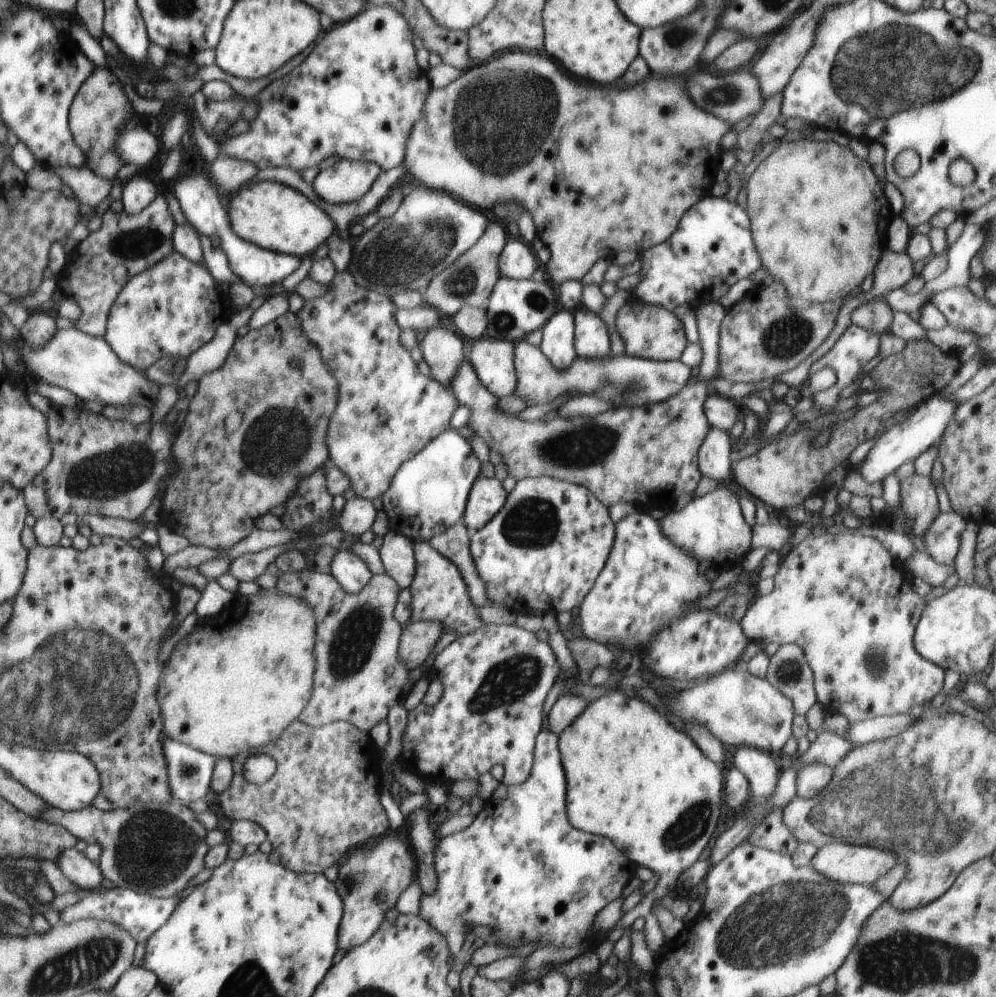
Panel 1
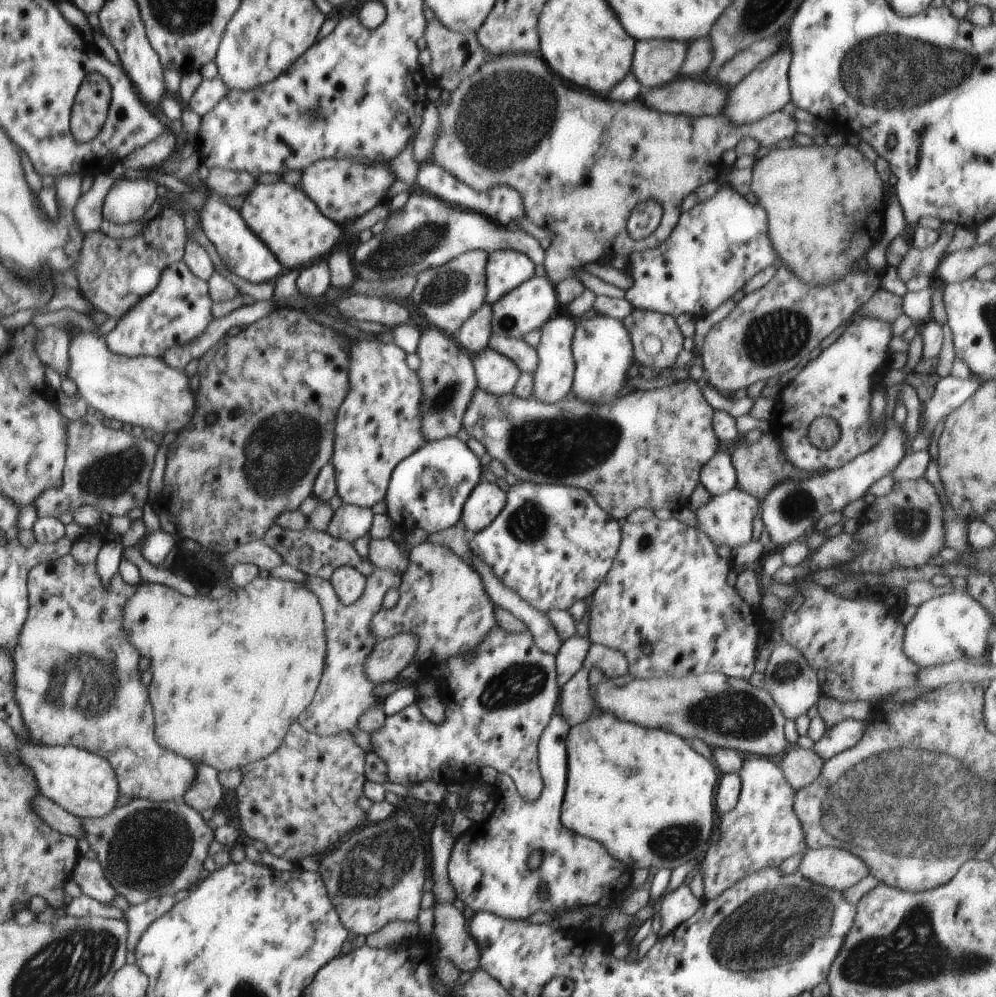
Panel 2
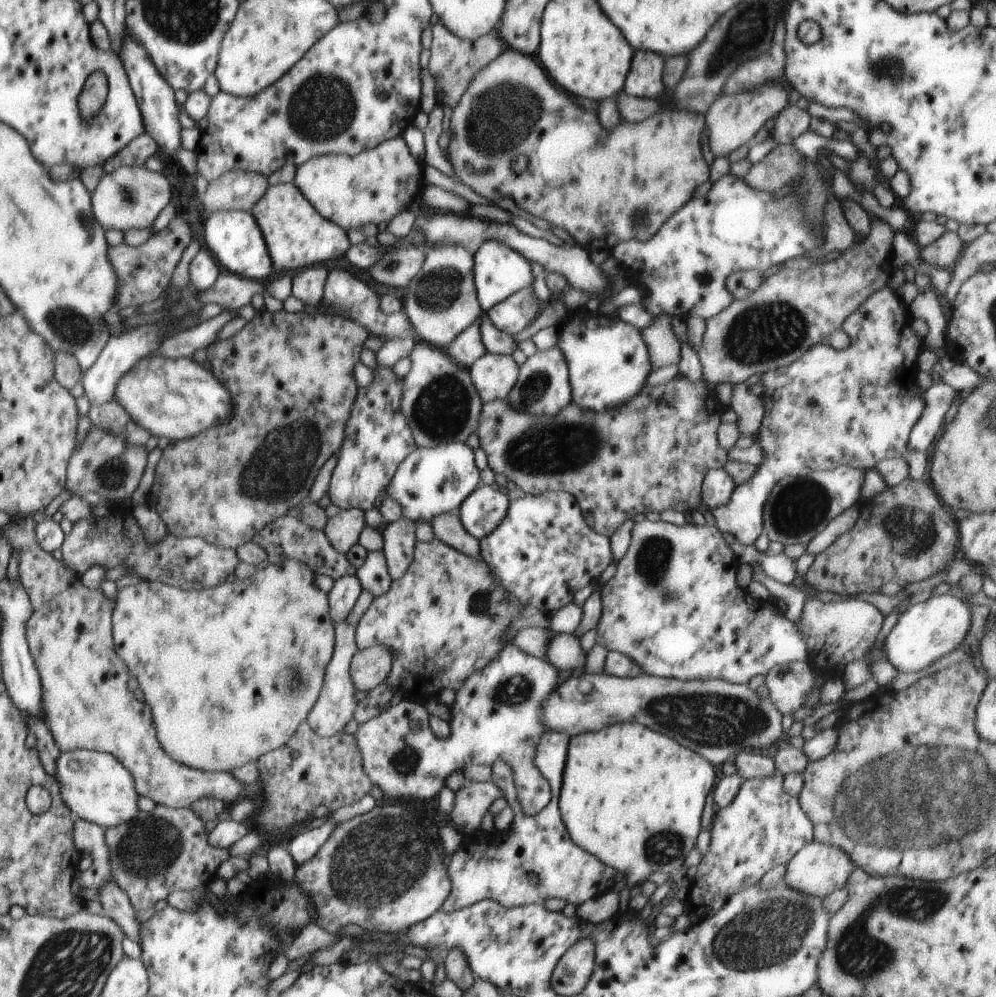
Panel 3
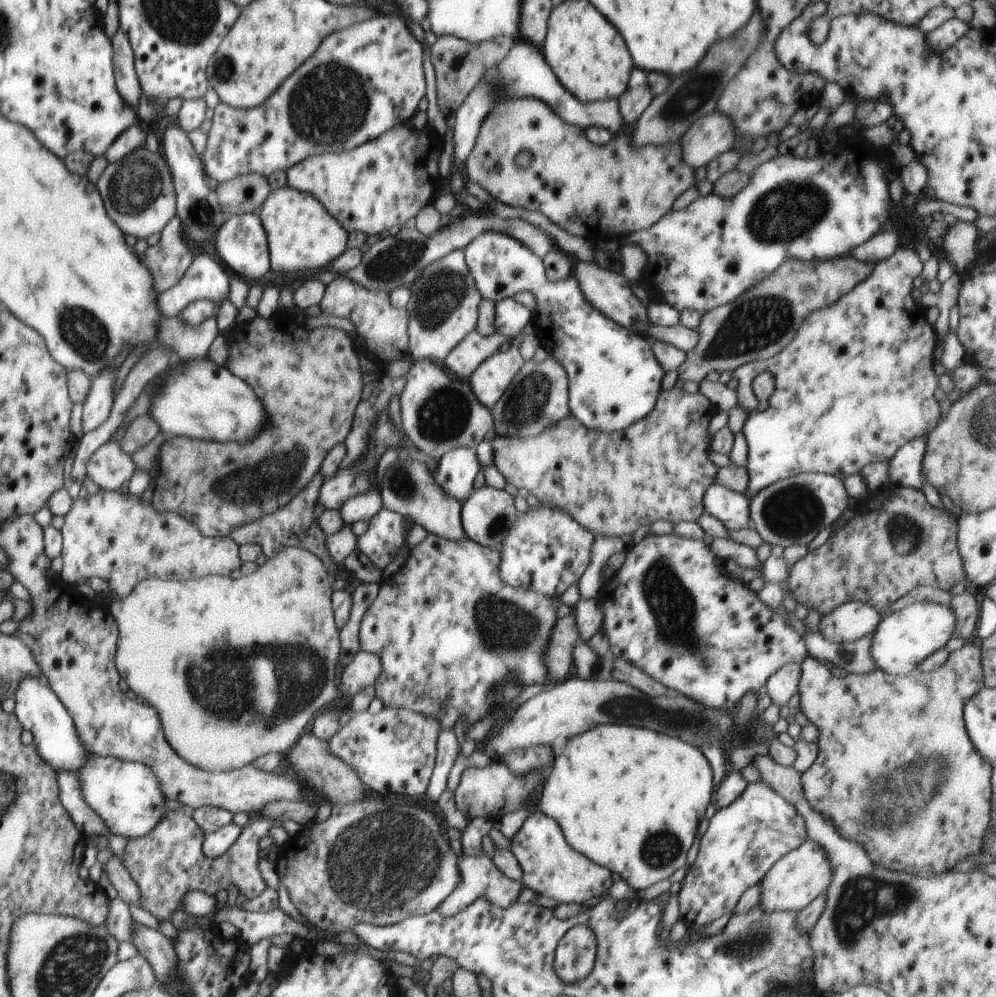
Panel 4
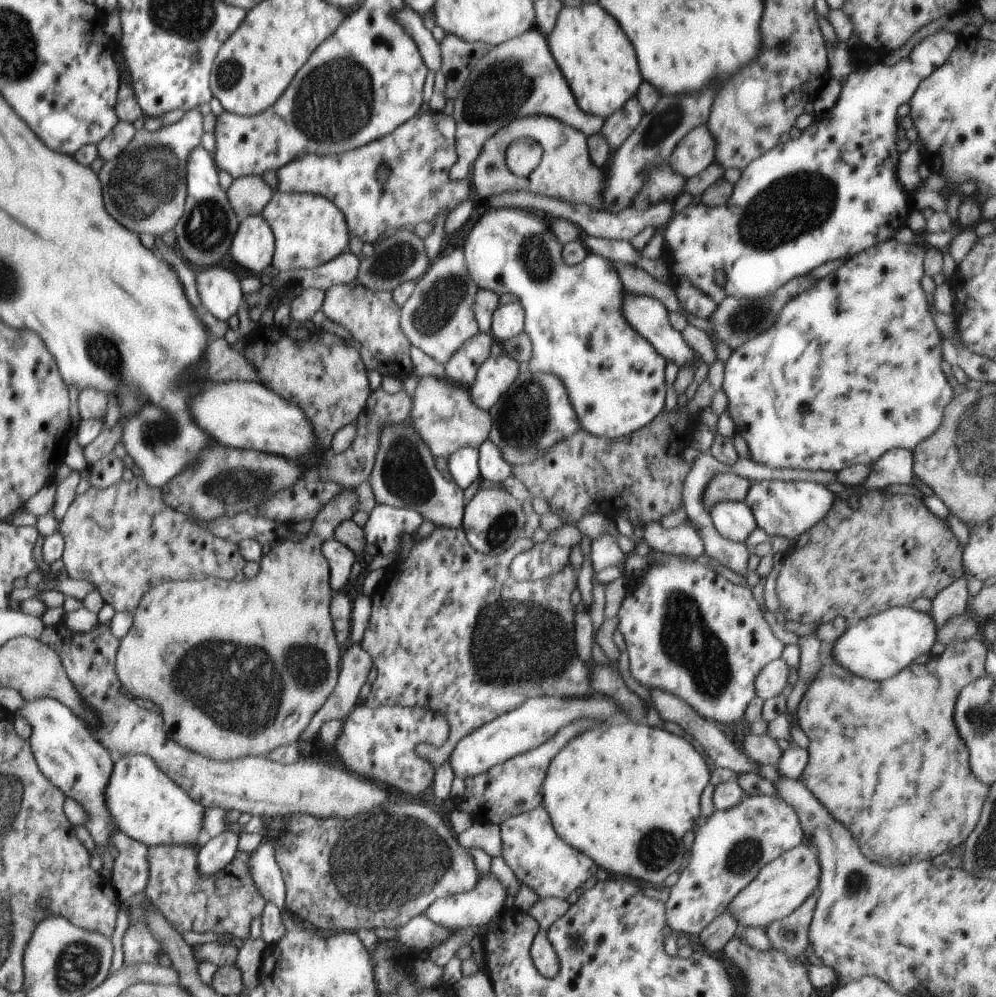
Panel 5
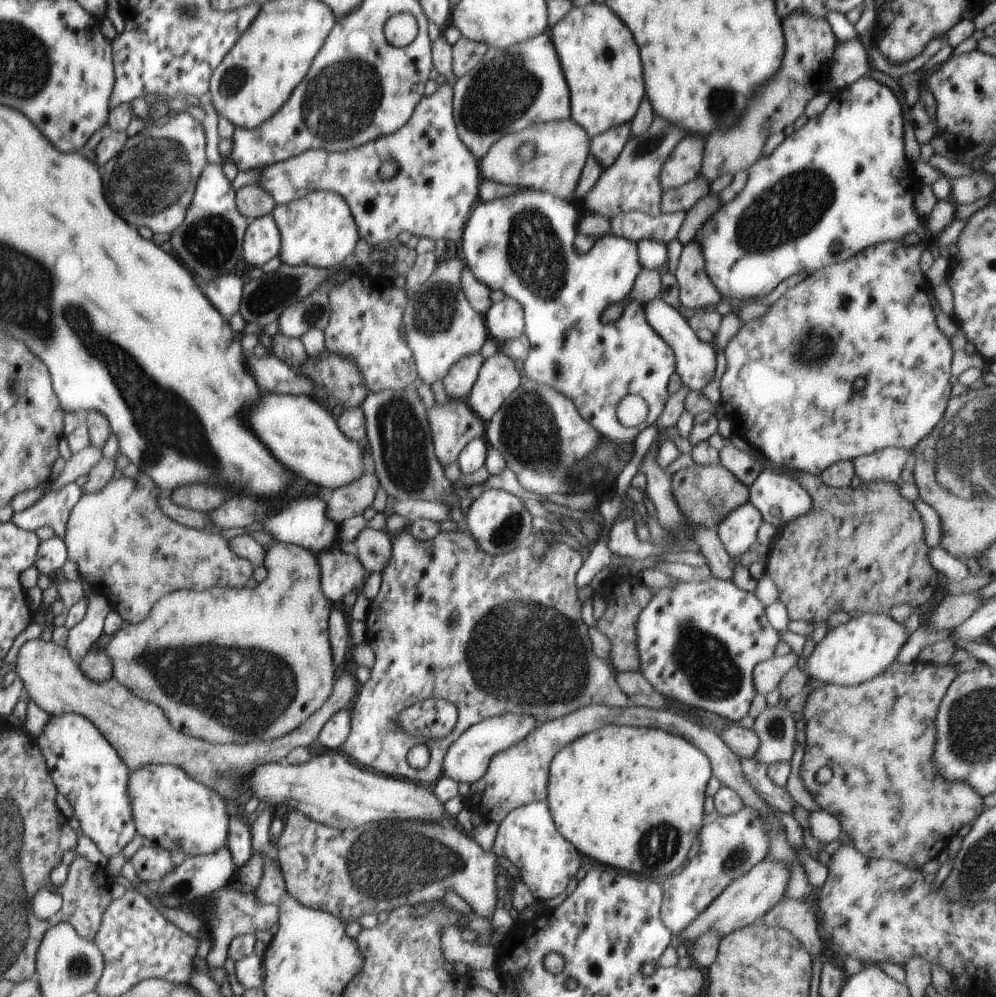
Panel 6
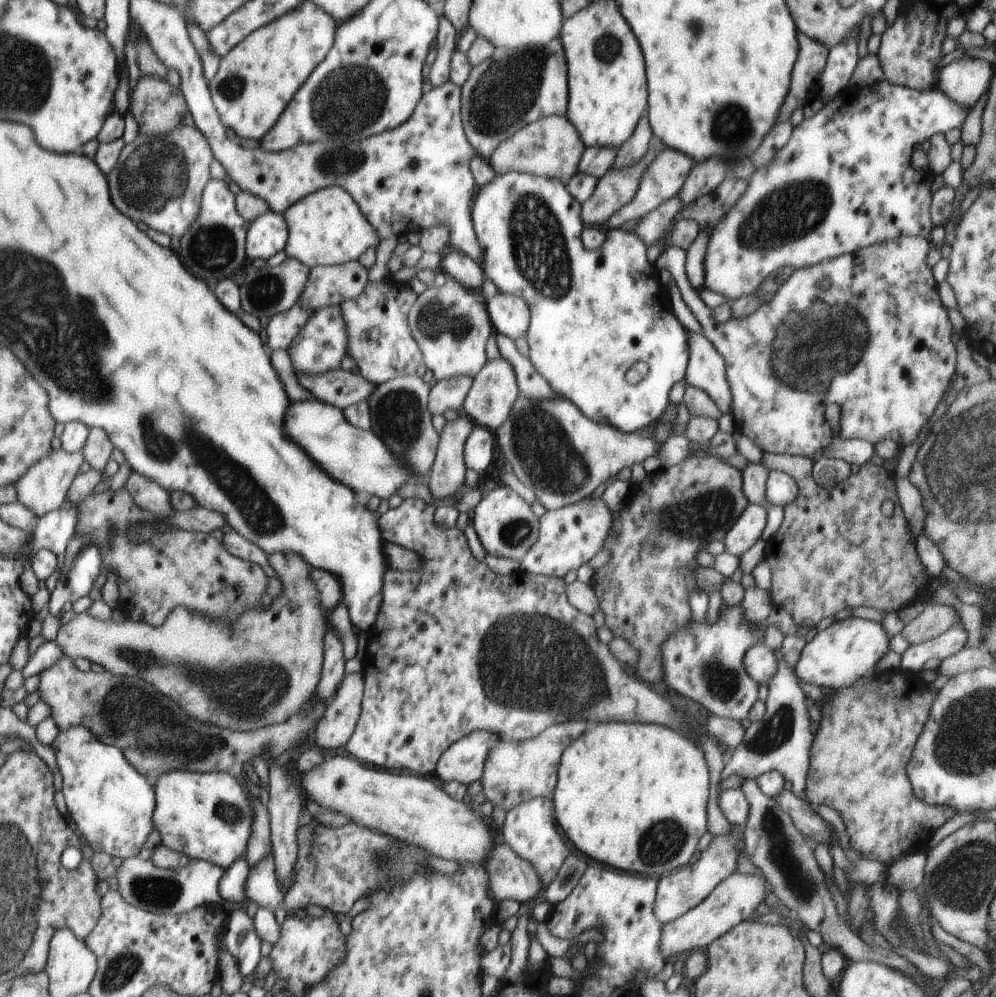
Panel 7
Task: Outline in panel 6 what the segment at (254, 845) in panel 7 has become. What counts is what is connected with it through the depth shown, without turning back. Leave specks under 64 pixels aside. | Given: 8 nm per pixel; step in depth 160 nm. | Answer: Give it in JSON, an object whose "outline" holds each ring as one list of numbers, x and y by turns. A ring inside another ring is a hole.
{"outline":[[46,640,26,642,13,665,13,670,28,693,30,699,51,716,75,713,84,716,104,736,105,740,117,751,126,767,131,771,144,768,148,764,170,764,182,768,188,776,221,795,223,798,235,798,238,791,244,790,243,782,252,774,254,768,268,763,284,762,285,758,299,747,308,747,319,740,323,727,343,709,350,709,358,694,359,683,355,676,356,665,348,659,342,670,338,671,332,695,329,700,298,728,290,734,276,740,262,740,250,744,214,744,206,740,178,732,172,728,170,720,165,718,160,706,134,696,114,678,108,682,94,682,84,676,82,670,74,664,66,647]]}

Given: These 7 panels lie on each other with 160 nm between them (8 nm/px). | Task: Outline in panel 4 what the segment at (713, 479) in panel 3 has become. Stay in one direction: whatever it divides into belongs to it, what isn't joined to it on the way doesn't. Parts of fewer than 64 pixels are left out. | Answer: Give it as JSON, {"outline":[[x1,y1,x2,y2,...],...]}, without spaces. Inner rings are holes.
{"outline":[[712,483,704,493,705,510,715,516,727,530,748,529,751,525,749,500,720,483]]}

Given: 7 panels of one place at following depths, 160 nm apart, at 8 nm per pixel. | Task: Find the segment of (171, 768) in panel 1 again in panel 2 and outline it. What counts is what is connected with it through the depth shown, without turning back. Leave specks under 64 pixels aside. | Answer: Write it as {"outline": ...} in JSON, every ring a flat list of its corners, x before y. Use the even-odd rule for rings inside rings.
{"outline":[[197,764,194,786,190,786,188,792,183,794,182,801,198,813,208,809,216,811,222,804,225,792,218,774,210,766]]}

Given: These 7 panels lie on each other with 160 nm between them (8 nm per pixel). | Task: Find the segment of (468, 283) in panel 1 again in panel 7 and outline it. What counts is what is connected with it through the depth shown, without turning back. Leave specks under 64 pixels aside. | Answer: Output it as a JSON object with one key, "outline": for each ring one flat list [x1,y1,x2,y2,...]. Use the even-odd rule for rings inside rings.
{"outline":[[447,278,442,286,429,287,414,302,408,324,422,350,423,368,429,368,434,379,454,376,474,378,486,365,486,344,495,329,485,301,464,284]]}

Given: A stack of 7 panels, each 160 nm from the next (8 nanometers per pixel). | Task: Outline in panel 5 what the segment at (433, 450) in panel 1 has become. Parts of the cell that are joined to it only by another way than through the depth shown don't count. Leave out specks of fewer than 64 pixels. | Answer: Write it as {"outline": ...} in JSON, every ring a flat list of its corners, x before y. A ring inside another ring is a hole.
{"outline":[[464,447,449,457,448,470,453,482,466,490,481,475,479,474,479,448]]}

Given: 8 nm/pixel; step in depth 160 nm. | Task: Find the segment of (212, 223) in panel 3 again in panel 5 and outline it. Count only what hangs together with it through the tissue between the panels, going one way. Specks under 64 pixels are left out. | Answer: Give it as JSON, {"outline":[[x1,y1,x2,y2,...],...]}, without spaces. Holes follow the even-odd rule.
{"outline":[[261,215,241,219,230,246,232,258,257,276,272,265,275,237,272,228]]}

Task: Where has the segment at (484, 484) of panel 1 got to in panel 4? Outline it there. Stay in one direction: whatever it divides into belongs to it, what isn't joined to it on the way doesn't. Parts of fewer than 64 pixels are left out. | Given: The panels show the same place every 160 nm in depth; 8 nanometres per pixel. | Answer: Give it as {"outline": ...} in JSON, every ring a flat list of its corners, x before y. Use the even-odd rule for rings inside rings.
{"outline":[[489,485,473,489,471,495,461,506,461,523,466,538,490,548,500,548,505,534,509,528,512,528,517,516,513,496,504,489,496,489]]}

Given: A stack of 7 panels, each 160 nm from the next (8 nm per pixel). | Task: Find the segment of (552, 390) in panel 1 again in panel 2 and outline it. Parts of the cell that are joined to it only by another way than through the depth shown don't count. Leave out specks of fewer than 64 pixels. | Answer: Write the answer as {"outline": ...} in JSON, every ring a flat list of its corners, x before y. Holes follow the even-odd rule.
{"outline":[[492,334,492,336,490,336,488,348,512,360,512,362,520,368,520,373,534,373,536,366,538,366,537,350,528,345,524,338,513,338,510,336,501,336,500,334]]}

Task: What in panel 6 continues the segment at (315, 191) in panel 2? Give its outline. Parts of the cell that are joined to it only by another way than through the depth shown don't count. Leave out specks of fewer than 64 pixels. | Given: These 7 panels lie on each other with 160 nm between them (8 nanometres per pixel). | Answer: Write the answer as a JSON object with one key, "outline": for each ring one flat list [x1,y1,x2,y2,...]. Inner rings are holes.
{"outline":[[449,83,443,85,438,85,436,92,431,96,424,96,423,100,420,100,420,103,416,106,412,117,400,128,396,130,393,134,388,134,387,136,382,136,374,141,369,141,367,144,362,144,357,148,352,148,351,150,346,151,328,151,323,150,322,148,318,149,309,149,293,158,288,158,287,160,282,160,282,162,276,162,271,166,264,166,262,168,262,174,260,174,260,180,258,180,258,186,262,186,269,196,274,200,275,205,289,204,294,200,298,200,308,194,315,191,329,191,335,193,336,195,342,196,348,206,350,206,350,211,352,212,352,217,356,226,358,226,358,234,360,234,360,239,363,239,365,242,368,242,370,246,374,249,381,248,382,246,387,245,388,243,396,241,398,235,402,232,410,232,412,236,418,236,419,239,437,241,440,239,446,240,446,242,455,242,460,244,462,242,462,237,464,236,464,228,466,222,470,216,470,209,474,205,476,198,479,198,479,187,481,182,481,173,479,168,479,161,474,157,474,154,466,148,464,142,459,140,458,130,456,127,456,122,454,121,454,88],[386,160,394,160,396,166,398,166,399,175,390,178,390,180,382,180,378,170,382,166,382,162]]}

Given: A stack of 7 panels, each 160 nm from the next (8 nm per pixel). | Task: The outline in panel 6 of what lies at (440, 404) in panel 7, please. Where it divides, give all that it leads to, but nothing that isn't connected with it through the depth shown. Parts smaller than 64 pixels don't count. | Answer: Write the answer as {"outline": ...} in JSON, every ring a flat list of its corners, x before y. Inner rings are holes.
{"outline":[[480,353,464,356,450,368,443,379,446,395,450,399,466,400,476,383,485,359]]}

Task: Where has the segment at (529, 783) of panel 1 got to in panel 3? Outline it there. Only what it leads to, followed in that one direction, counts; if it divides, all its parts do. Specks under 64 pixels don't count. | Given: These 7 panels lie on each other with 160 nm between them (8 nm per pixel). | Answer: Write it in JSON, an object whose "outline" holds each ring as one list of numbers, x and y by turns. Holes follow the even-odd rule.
{"outline":[[548,729,543,732,537,746,535,763,551,788,550,802,535,815,523,811,517,799,517,788,512,769,502,761,492,766,491,781,502,791,504,798,512,808,514,816,509,828,481,836,464,836,462,844,453,854,447,866,451,891,440,910,449,913,484,899,492,899,504,908,518,908,528,905,544,905,546,898,564,898,575,905,581,905,588,898,597,897,611,890,611,878,614,870,598,860,592,853,586,852,572,840,563,823,559,796,563,787,563,774,567,763,569,736,566,733],[530,876,536,876,538,882,532,884]]}

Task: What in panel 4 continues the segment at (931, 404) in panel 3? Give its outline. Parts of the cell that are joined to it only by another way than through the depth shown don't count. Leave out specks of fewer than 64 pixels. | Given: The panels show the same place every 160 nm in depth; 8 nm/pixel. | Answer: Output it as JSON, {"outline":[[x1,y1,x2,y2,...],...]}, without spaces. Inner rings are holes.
{"outline":[[922,435,910,439,904,446,899,448,899,451,891,458,889,464,889,477,890,483,894,485,900,485,901,487,912,487,922,491,922,471,923,458,927,447,928,436]]}

